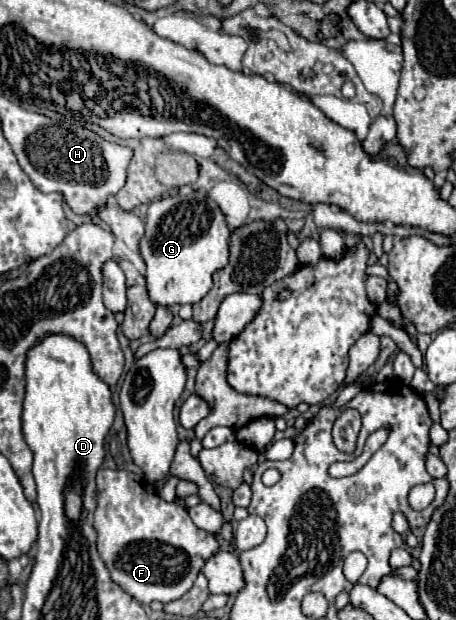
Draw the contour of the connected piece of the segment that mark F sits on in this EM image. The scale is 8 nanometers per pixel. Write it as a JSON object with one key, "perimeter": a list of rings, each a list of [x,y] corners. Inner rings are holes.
{"perimeter":[[[100,469],[96,485],[100,493],[94,513],[98,553],[110,569],[112,581],[140,603],[168,603],[184,597],[208,557],[220,551],[216,535],[198,529],[180,501],[166,503],[160,499],[156,487],[142,475],[124,469]]]}

